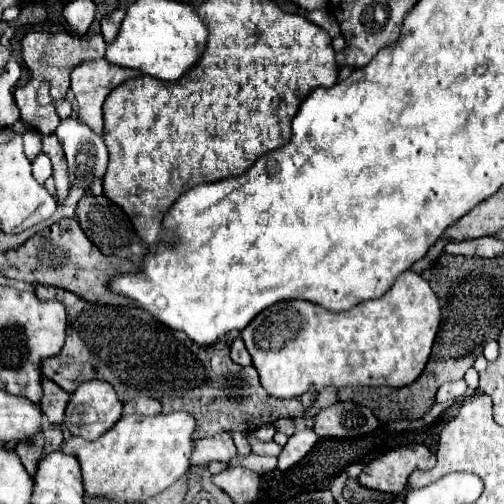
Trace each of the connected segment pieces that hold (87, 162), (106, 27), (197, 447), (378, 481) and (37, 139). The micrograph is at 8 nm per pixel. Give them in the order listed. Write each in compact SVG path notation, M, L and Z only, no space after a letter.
M72 117L62 119L54 133L64 147L70 181L74 187L88 189L94 179L104 177L108 151L100 135L96 135L88 125Z
M116 9L114 13L110 13L110 15L102 17L100 25L102 25L102 35L104 35L106 43L112 43L112 39L116 39L116 35L118 35L118 31L120 31L120 23L122 23L124 15L126 15L126 11L124 11L124 9Z
M218 433L208 439L198 439L192 445L192 465L210 461L230 461L232 457L236 457L236 447L228 433Z
M406 445L390 449L366 465L358 481L376 491L400 495L406 489L408 477L416 469L432 469L436 465L436 455L426 445Z
M27 131L22 135L24 153L30 161L42 151L41 136L34 131Z

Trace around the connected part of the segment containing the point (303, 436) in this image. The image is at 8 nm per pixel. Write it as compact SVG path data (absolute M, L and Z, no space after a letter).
M294 433L278 455L278 469L286 471L296 465L316 445L316 441L318 437L314 433Z

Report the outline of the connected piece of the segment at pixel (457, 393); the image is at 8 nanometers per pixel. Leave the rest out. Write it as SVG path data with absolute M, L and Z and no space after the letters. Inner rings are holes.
M460 379L460 381L450 381L450 383L444 383L438 393L436 393L436 401L438 403L444 403L444 401L456 401L460 397L464 397L468 391L466 383Z

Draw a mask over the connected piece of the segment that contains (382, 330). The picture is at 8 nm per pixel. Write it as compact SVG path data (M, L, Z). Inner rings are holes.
M404 271L386 295L374 301L364 301L344 313L324 311L324 307L316 303L304 303L302 299L274 303L274 307L268 307L268 311L260 311L260 315L256 315L252 323L248 323L248 327L242 331L242 339L260 379L278 379L276 385L280 389L306 389L308 381L304 379L314 379L316 391L324 387L404 387L420 377L430 357L438 325L440 303L434 291L430 289L428 281L424 281L414 271ZM354 353L360 355L362 363L356 365L356 361L352 361Z

